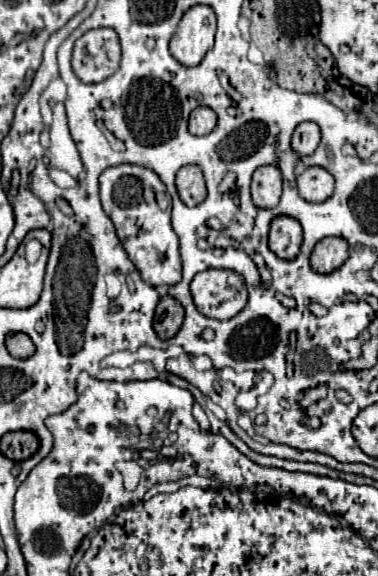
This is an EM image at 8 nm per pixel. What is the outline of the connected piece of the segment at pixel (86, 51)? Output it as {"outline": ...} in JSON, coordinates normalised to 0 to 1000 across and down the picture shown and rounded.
{"outline":[[[251,49],[225,56],[193,83],[193,125],[230,146],[288,135],[320,104],[315,66],[294,49]]]}

